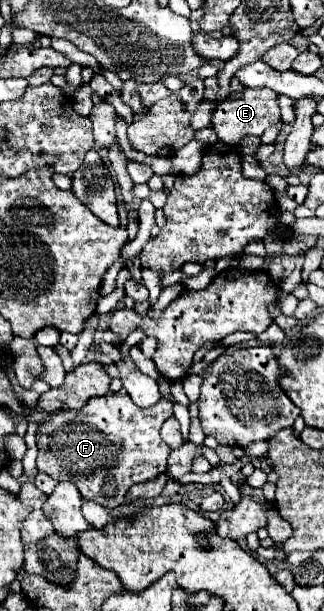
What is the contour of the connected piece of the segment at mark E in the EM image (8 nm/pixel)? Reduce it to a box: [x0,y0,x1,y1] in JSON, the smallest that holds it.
[213,88,281,144]

